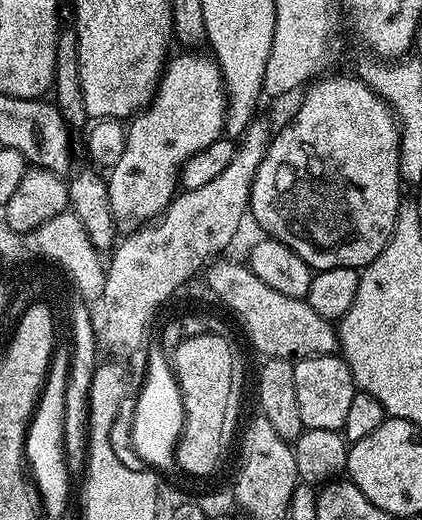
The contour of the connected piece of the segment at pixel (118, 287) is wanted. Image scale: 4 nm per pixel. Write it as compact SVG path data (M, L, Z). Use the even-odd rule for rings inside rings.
M227 167L207 185L175 195L161 216L117 243L112 252L114 256L106 266L104 294L100 298L103 345L105 342L116 350L132 350L145 338L150 322L157 317L159 305L148 294L154 294L152 290L156 288L186 284L208 256L222 251L235 238L249 209L253 181L251 176L232 174Z

